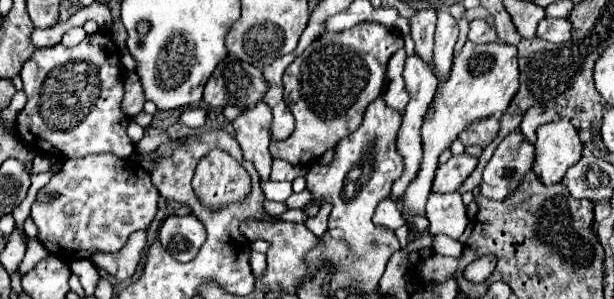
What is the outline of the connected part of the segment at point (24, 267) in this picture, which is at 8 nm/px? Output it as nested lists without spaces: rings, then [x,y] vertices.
[[[28,238],[27,250],[19,266],[18,272],[20,275],[24,275],[30,269],[33,269],[38,261],[46,258],[49,255],[48,250],[40,243],[40,241],[35,238]]]

